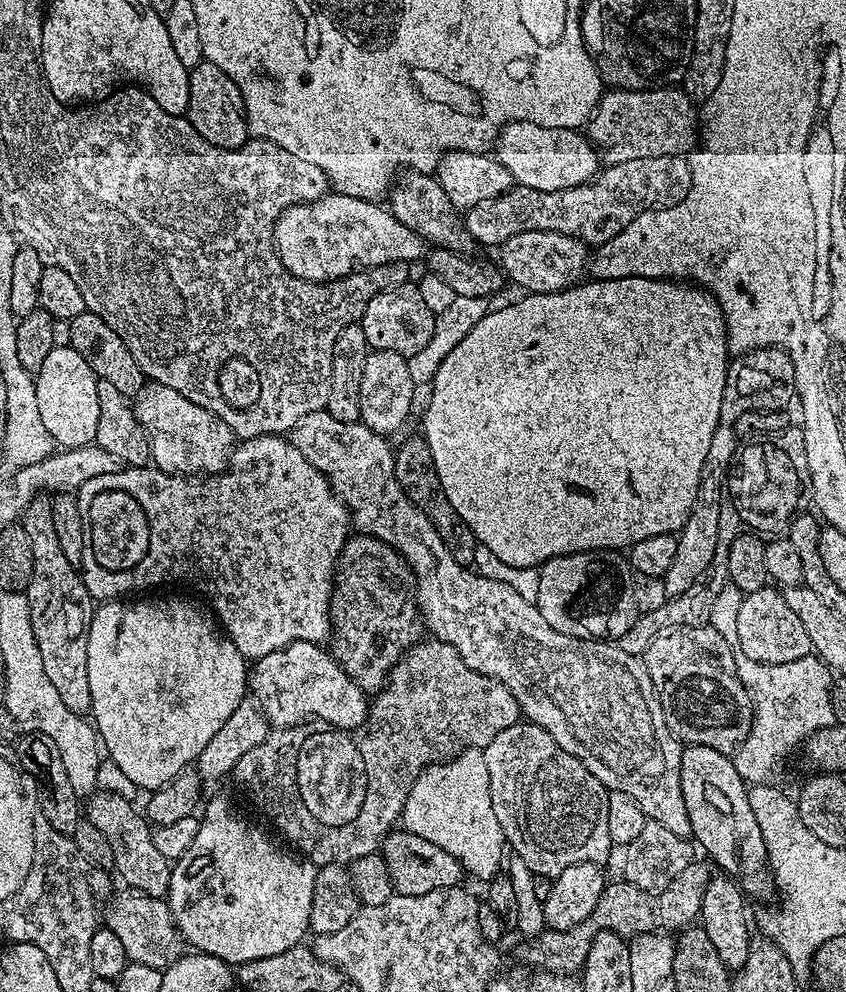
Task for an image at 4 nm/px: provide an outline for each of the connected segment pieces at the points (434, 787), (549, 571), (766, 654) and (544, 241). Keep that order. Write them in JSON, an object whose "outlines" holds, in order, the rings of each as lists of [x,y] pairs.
{"outlines":[[[[468,748],[450,760],[427,765],[421,772],[424,773],[404,798],[403,831],[418,834],[418,838],[442,846],[446,854],[454,854],[469,877],[477,876],[483,882],[492,880],[501,871],[506,851],[504,828],[496,817],[498,804],[483,751]]],[[[619,551],[575,552],[550,558],[538,571],[535,606],[554,630],[567,636],[583,633],[588,638],[616,642],[634,626],[638,617],[632,589],[634,573]]],[[[772,586],[747,593],[741,599],[734,631],[736,631],[735,643],[738,648],[740,643],[745,658],[752,660],[748,662],[756,666],[794,662],[812,652],[812,643],[802,627],[802,622],[798,619],[798,614],[794,614],[790,606],[786,606],[783,591]]],[[[526,230],[522,234],[514,234],[502,246],[504,264],[502,271],[509,281],[524,288],[525,293],[561,292],[574,284],[581,283],[583,274],[590,264],[590,252],[584,243],[566,234],[547,232],[546,230]]]]}

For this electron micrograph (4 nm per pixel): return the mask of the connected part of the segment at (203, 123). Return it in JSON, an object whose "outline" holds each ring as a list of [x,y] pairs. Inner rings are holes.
{"outline":[[[201,60],[198,66],[194,66],[188,73],[188,85],[190,86],[190,102],[186,118],[194,126],[194,130],[198,130],[198,134],[202,134],[202,138],[206,138],[206,142],[210,142],[219,148],[240,148],[250,139],[248,130],[248,115],[244,109],[244,99],[238,90],[238,86],[225,74],[222,70],[218,70],[218,66],[214,66],[208,60]]]}

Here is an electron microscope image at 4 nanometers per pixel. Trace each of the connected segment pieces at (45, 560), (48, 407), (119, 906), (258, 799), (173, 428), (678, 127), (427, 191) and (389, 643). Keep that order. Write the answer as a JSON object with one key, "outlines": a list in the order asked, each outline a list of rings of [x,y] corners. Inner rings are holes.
{"outlines":[[[[41,494],[30,502],[30,506],[22,517],[22,524],[28,530],[28,537],[34,550],[34,574],[31,582],[28,583],[26,595],[32,611],[34,638],[42,654],[42,666],[46,670],[46,678],[50,678],[50,686],[58,690],[58,698],[62,698],[62,702],[71,712],[91,713],[92,699],[90,698],[90,674],[86,662],[86,650],[88,649],[88,631],[94,611],[92,595],[86,590],[83,575],[78,571],[77,565],[72,564],[70,558],[66,558],[66,554],[62,552],[62,545],[58,542],[58,534],[54,526],[52,500],[47,495]]],[[[55,346],[36,373],[35,394],[38,411],[46,430],[61,449],[81,448],[93,443],[98,430],[100,407],[98,406],[98,377],[95,370],[71,346]]],[[[123,891],[109,902],[108,913],[105,916],[103,913],[102,920],[107,928],[118,934],[129,961],[136,966],[163,970],[180,959],[186,944],[176,928],[173,912],[167,903],[163,899],[141,892]]],[[[320,722],[295,724],[292,728],[269,731],[267,738],[238,762],[231,774],[248,791],[248,800],[264,816],[276,823],[276,828],[292,844],[301,848],[303,855],[317,866],[326,864],[351,865],[353,860],[377,851],[384,837],[393,831],[393,824],[368,824],[368,804],[360,812],[360,820],[352,828],[340,828],[340,812],[320,812]]],[[[155,382],[145,383],[140,397],[134,400],[134,411],[137,421],[146,429],[146,440],[152,447],[151,463],[161,472],[180,474],[176,472],[189,472],[189,477],[200,478],[205,474],[215,474],[225,471],[229,467],[234,451],[234,439],[232,440],[233,425],[215,415],[211,407],[203,404],[195,404],[188,397],[184,397],[178,390],[174,390],[165,384]]],[[[680,86],[647,88],[644,92],[608,90],[592,111],[586,135],[608,166],[630,162],[634,158],[688,154],[698,144],[698,108]]],[[[408,170],[393,183],[390,189],[390,211],[402,226],[414,230],[424,240],[425,245],[445,248],[451,252],[463,252],[472,254],[477,251],[476,240],[467,232],[462,223],[461,213],[446,198],[446,190],[442,190],[440,181],[435,175],[427,172]]],[[[363,534],[349,535],[344,552],[336,565],[332,594],[332,631],[330,651],[345,674],[366,694],[379,693],[388,683],[388,675],[401,656],[421,639],[422,617],[416,603],[416,589],[412,570],[399,552],[386,542]]]]}

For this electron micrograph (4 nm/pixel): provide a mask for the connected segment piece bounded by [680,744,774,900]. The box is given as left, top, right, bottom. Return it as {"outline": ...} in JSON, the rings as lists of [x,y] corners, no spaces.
{"outline":[[[689,744],[680,754],[680,781],[682,782],[682,798],[686,802],[686,814],[690,818],[692,836],[695,843],[708,851],[707,859],[713,865],[717,864],[719,871],[725,876],[731,876],[740,886],[745,897],[764,900],[768,895],[773,895],[774,881],[772,870],[768,867],[768,851],[766,842],[762,838],[762,826],[752,813],[748,801],[748,788],[744,779],[738,774],[735,759],[731,755],[719,752],[701,744]]]}

